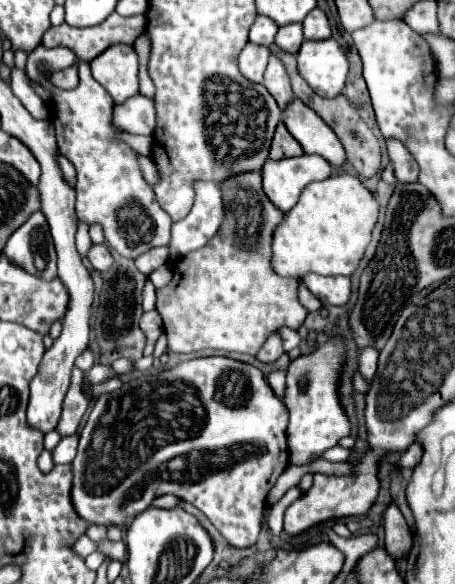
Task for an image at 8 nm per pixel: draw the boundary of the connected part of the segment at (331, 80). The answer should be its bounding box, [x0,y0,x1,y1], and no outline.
[298,39,350,97]

